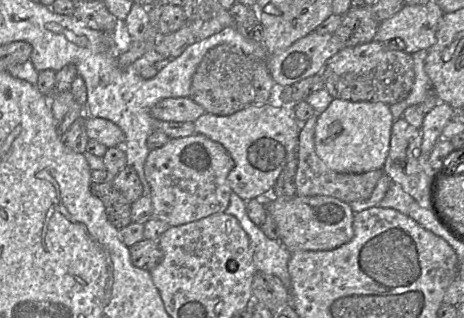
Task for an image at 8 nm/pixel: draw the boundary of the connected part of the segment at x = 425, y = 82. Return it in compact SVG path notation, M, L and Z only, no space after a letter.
M422 49L411 55L414 62L415 80L408 96L404 100L389 106L395 120L402 117L407 107L418 105L432 93L431 83L424 68L427 50Z

